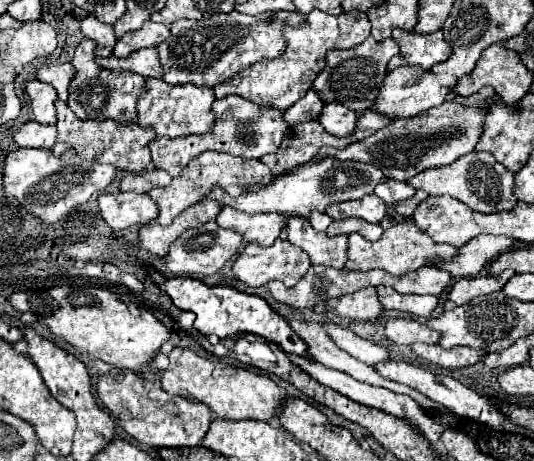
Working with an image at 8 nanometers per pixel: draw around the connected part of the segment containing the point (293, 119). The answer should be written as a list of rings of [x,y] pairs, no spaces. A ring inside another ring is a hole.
[[[309,90],[299,102],[295,102],[289,110],[283,112],[283,118],[291,128],[291,126],[297,126],[299,122],[317,120],[321,114],[321,108],[323,108],[321,98],[315,94],[315,90]]]

